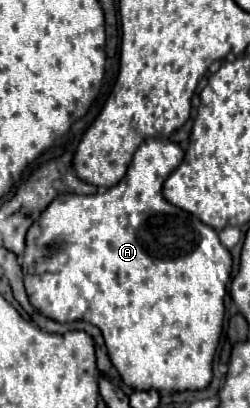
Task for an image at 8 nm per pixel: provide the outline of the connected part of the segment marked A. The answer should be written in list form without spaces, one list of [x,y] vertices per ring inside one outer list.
[[[148,138],[134,152],[134,158],[132,158],[122,182],[108,188],[104,194],[82,194],[82,196],[58,194],[58,198],[52,200],[52,204],[40,214],[40,218],[34,222],[34,226],[30,226],[30,230],[26,234],[26,250],[24,250],[24,258],[22,258],[22,270],[24,270],[24,286],[28,292],[30,304],[36,310],[40,310],[44,316],[48,316],[56,322],[86,320],[86,322],[98,326],[102,330],[104,340],[106,340],[108,356],[110,356],[114,368],[118,370],[122,382],[134,390],[150,390],[150,388],[174,390],[174,392],[176,390],[204,390],[212,380],[212,360],[214,360],[214,354],[216,354],[216,348],[220,342],[220,334],[222,334],[224,294],[226,294],[226,284],[228,284],[230,272],[232,272],[232,254],[228,252],[228,248],[222,246],[218,232],[212,226],[204,224],[202,220],[198,220],[198,224],[196,224],[194,214],[170,204],[162,196],[162,184],[172,174],[172,170],[176,170],[180,166],[182,158],[184,158],[184,152],[176,142],[164,140],[164,138]]]

